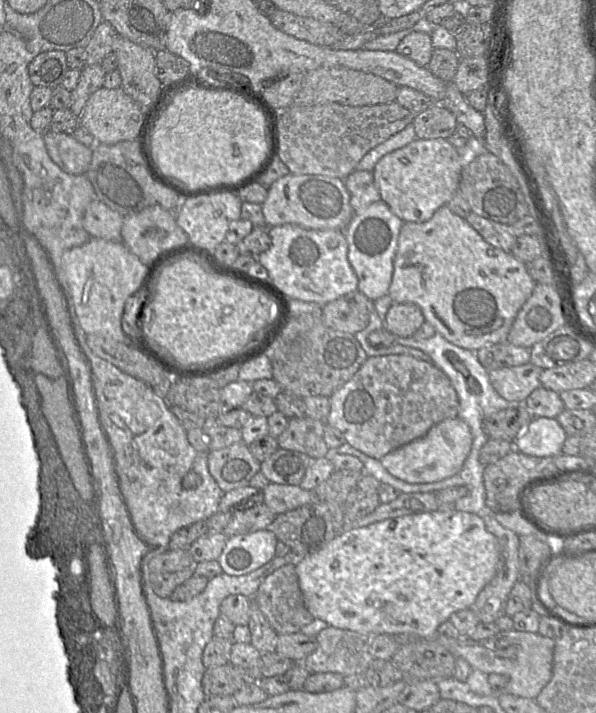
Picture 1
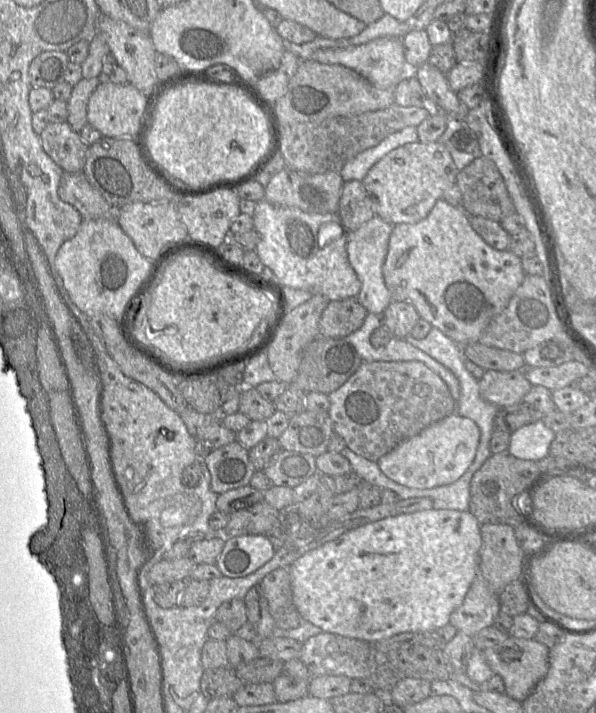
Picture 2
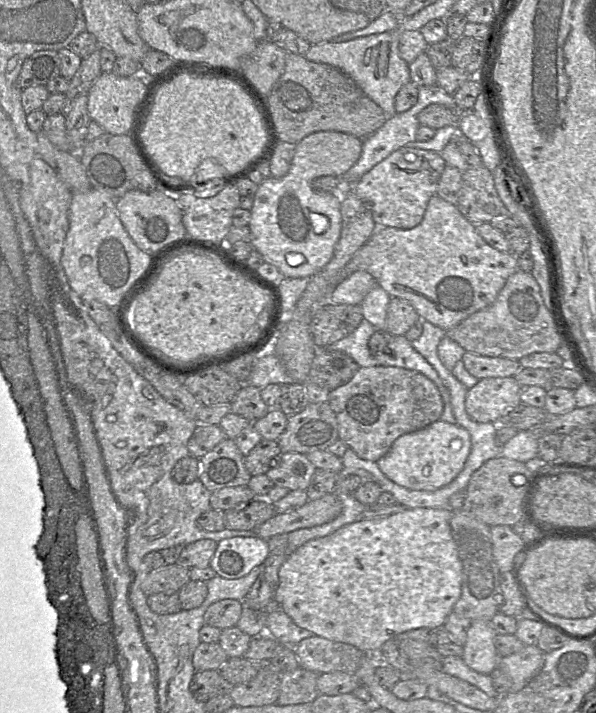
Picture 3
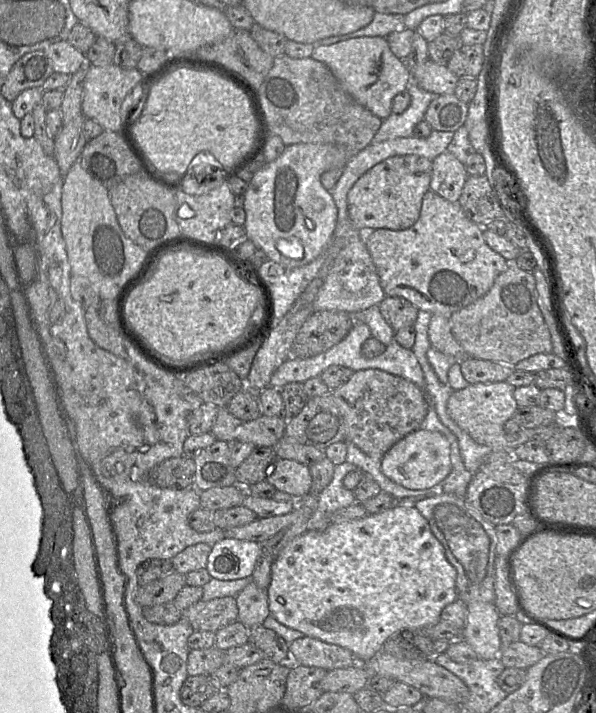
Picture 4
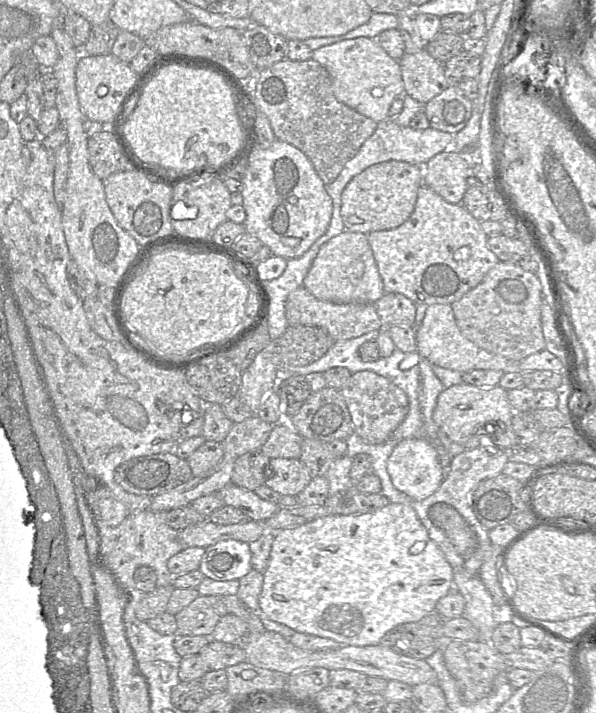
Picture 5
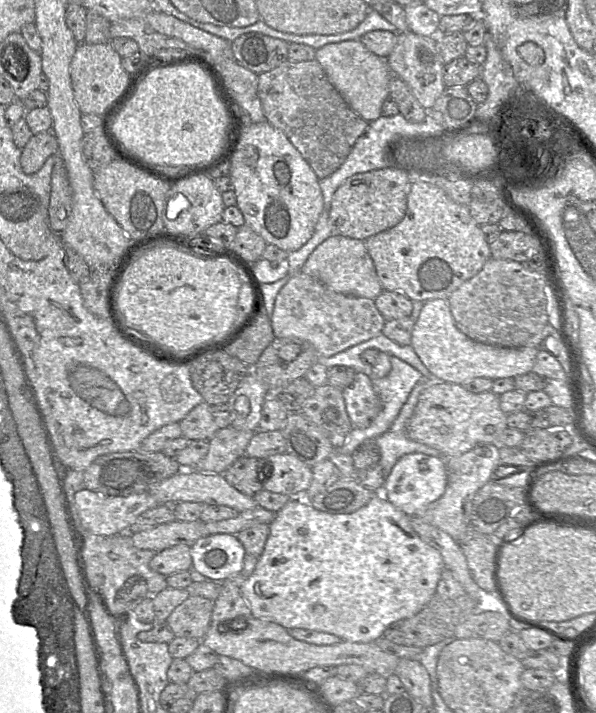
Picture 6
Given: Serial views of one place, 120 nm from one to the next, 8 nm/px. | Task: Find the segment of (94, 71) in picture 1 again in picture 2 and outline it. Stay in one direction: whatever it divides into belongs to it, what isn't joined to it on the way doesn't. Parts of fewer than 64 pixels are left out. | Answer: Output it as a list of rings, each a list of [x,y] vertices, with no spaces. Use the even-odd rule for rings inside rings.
[[[102,77],[82,78],[72,88],[72,93],[67,102],[68,117],[66,122],[79,133],[87,122],[87,106],[90,95],[101,82]]]

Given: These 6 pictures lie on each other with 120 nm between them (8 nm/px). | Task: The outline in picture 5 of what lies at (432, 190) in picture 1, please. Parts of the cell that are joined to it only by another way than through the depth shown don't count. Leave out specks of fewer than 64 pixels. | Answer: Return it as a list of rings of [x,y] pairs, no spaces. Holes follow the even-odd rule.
[[[390,160],[374,164],[356,175],[341,194],[344,230],[368,235],[402,225],[412,214],[418,189],[423,185],[423,167]]]

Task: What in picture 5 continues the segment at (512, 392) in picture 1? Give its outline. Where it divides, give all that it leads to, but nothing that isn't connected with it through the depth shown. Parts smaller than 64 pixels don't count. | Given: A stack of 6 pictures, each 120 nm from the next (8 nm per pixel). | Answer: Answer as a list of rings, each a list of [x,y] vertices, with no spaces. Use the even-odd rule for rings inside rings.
[[[466,383],[445,388],[438,396],[433,412],[433,421],[450,440],[466,450],[482,446],[506,449],[516,444],[511,421],[514,410],[508,400],[507,390],[499,385],[477,387]]]

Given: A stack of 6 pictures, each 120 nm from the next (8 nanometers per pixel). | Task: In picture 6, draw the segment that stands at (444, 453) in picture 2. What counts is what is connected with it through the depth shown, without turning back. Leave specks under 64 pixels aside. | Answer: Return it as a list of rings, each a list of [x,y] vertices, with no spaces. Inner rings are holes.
[[[411,453],[402,456],[396,462],[389,475],[386,476],[381,494],[408,516],[417,516],[444,494],[446,485],[445,458]]]

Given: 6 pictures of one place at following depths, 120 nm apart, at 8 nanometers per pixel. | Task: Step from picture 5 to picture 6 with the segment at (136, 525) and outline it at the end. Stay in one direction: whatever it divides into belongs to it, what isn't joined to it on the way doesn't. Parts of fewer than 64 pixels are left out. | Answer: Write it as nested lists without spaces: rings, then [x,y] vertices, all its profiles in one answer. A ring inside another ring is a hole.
[[[83,532],[85,579],[89,587],[104,600],[110,612],[115,612],[116,597],[124,583],[133,576],[141,576],[146,581],[148,595],[154,596],[168,588],[167,577],[150,568],[150,562],[157,552],[137,548],[132,541],[133,533],[123,532],[113,535],[95,535]]]

